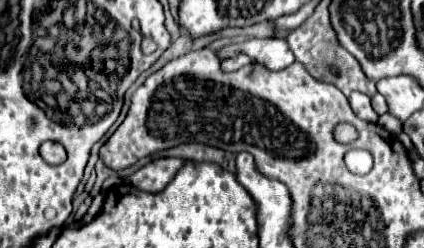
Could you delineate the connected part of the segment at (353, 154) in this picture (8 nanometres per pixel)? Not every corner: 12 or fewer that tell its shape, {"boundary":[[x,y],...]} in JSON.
{"boundary":[[359,148],[345,154],[345,164],[353,174],[371,170],[371,154]]}

